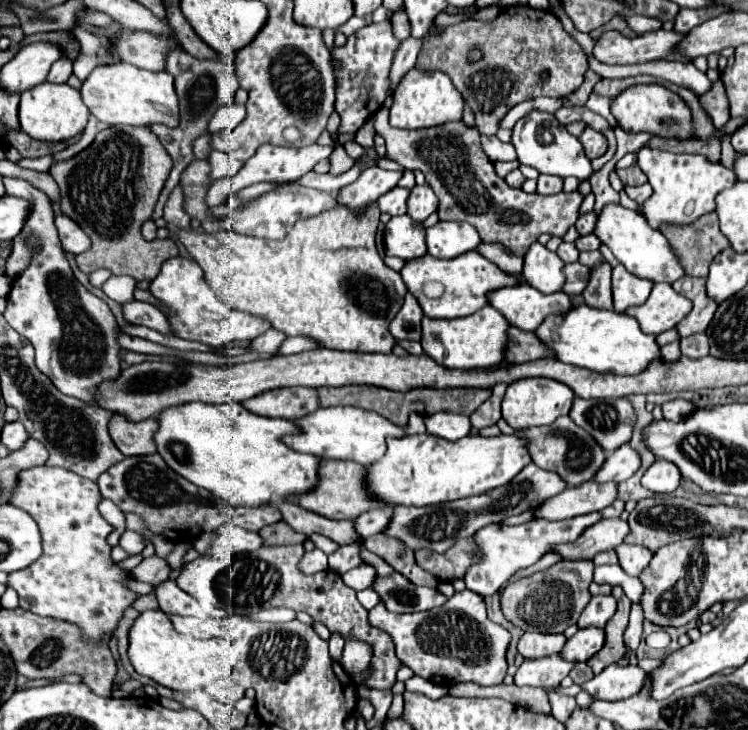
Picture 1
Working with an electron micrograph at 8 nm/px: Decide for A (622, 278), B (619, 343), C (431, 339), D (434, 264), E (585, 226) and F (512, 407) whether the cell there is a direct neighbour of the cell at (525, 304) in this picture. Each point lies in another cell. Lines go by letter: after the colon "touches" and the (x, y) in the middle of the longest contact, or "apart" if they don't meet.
A: apart
B: touches (554, 315)
C: touches (500, 313)
D: touches (501, 287)
E: apart
F: apart

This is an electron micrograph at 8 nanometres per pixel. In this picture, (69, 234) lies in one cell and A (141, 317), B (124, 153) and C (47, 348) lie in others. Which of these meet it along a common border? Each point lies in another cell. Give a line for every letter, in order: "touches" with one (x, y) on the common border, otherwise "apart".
A: apart
B: touches (82, 229)
C: touches (58, 236)

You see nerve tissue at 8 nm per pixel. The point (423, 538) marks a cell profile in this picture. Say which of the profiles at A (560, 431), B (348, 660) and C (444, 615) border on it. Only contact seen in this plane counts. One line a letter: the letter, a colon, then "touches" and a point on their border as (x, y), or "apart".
A: touches (552, 471)
B: apart
C: apart

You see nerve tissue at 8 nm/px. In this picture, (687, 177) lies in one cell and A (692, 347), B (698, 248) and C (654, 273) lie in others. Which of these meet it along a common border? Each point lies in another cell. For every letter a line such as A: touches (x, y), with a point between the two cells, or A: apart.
A: apart
B: touches (687, 223)
C: touches (649, 224)

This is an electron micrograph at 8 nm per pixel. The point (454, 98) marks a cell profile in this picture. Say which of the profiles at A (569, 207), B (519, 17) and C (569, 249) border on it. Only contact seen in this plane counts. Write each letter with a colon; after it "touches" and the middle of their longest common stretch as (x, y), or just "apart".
A: touches (418, 128)
B: touches (449, 78)
C: apart

